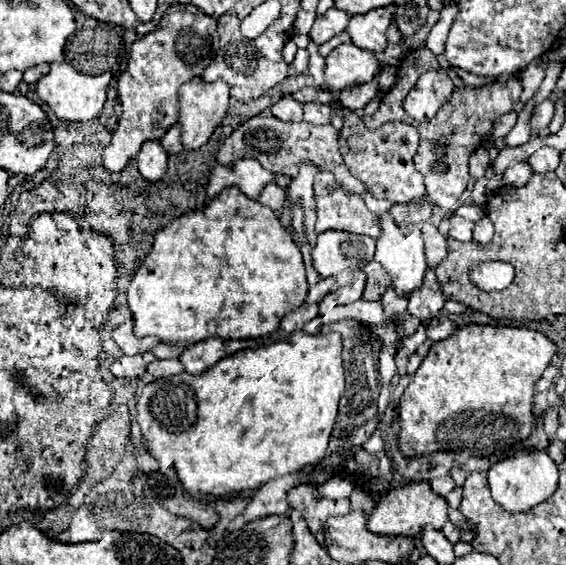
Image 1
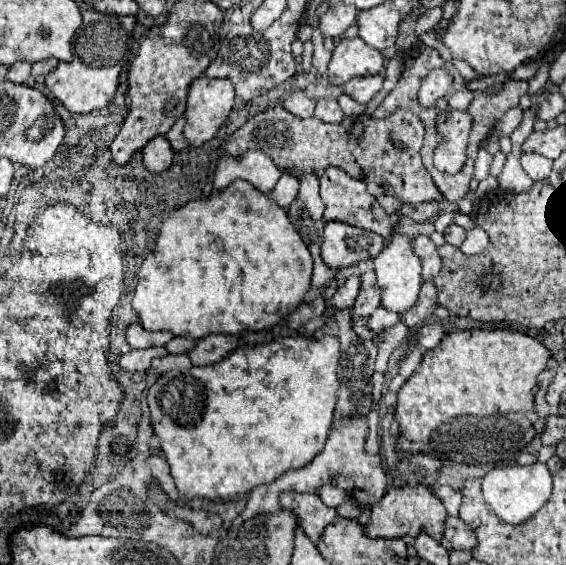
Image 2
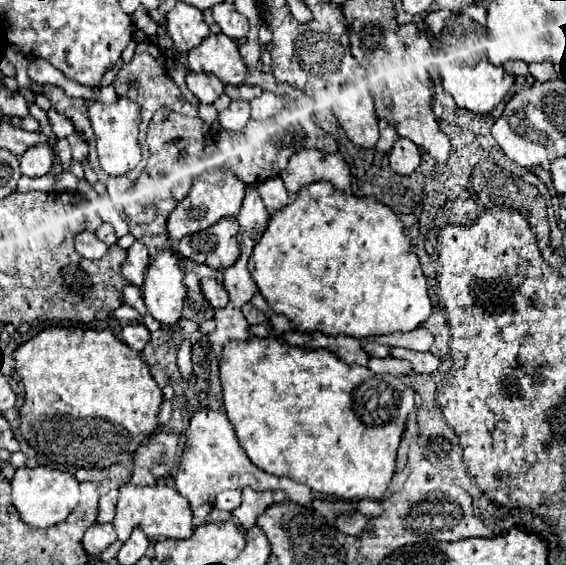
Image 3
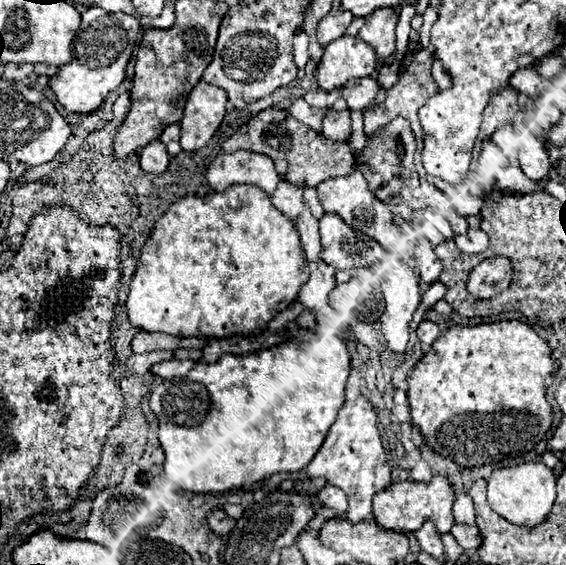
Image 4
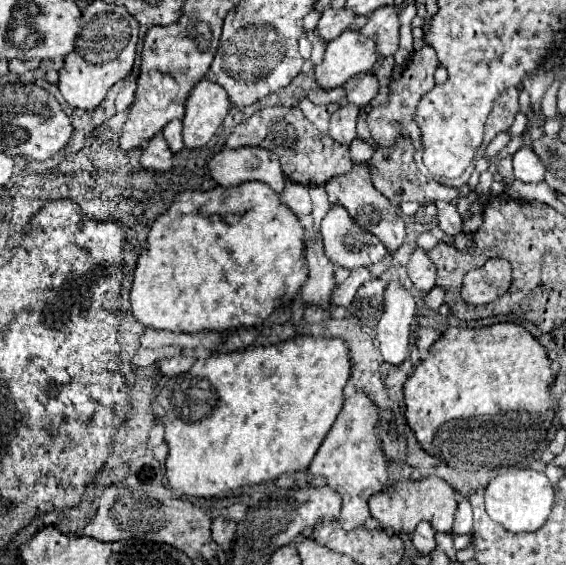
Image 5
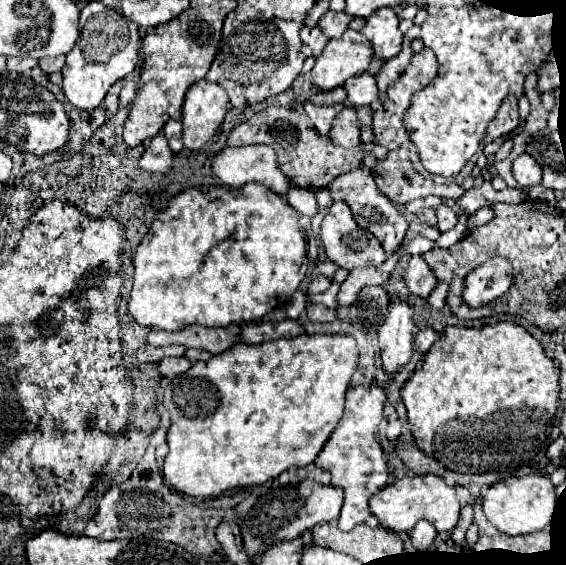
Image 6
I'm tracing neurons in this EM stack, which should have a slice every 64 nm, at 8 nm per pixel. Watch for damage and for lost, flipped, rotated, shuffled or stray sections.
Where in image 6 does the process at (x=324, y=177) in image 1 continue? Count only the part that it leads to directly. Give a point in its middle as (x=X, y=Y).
(x=370, y=208)

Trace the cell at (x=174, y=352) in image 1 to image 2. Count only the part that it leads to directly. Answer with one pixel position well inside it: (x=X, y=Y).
(x=179, y=346)

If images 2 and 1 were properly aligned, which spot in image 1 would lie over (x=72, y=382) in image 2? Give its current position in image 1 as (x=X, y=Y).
(x=66, y=388)

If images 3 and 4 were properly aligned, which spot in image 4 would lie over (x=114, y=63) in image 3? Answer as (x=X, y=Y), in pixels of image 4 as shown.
(x=451, y=67)

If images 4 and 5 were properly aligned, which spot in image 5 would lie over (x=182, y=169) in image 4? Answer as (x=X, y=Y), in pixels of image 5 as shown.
(x=185, y=166)

